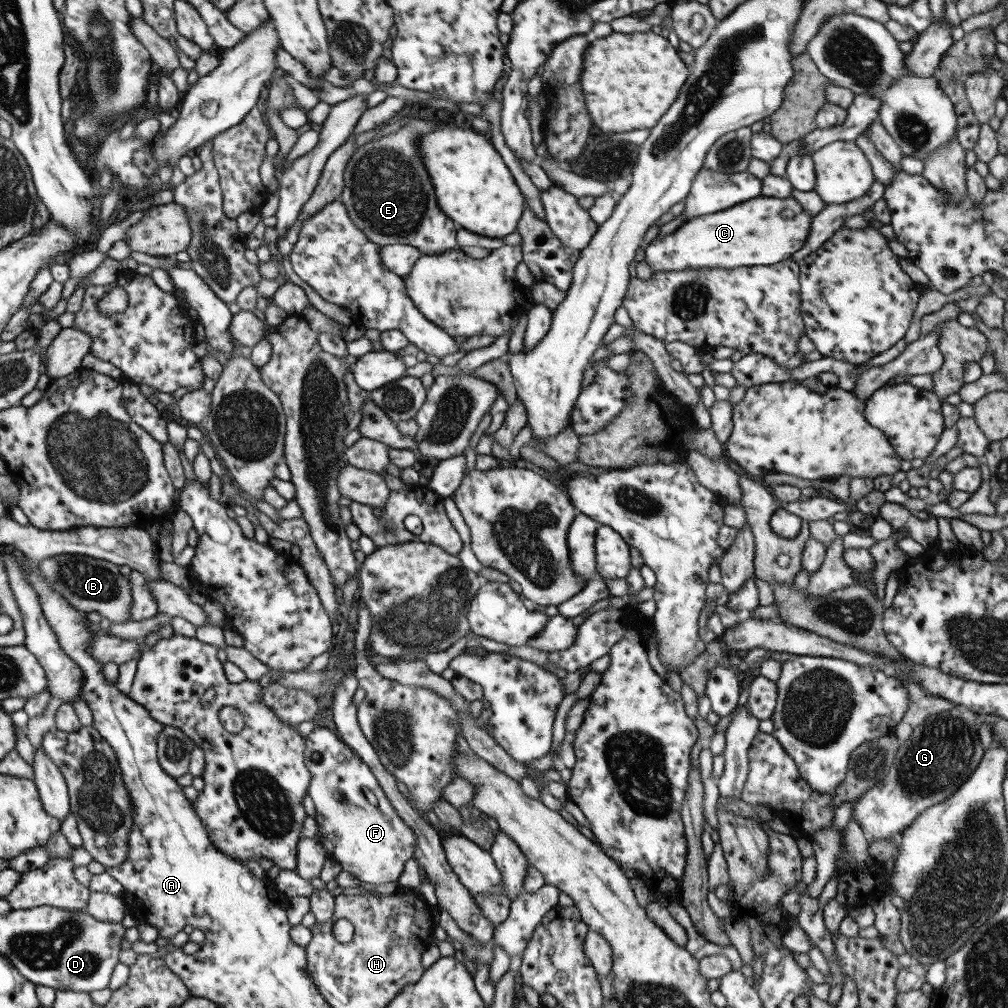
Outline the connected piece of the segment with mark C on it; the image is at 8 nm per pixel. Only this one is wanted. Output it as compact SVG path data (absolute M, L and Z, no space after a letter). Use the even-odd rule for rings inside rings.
M760 194L756 198L721 210L719 213L707 214L683 222L669 235L644 243L643 262L650 266L653 273L698 268L730 269L738 266L772 265L789 259L794 252L800 250L806 241L811 218L801 210L801 206L792 197L769 198Z

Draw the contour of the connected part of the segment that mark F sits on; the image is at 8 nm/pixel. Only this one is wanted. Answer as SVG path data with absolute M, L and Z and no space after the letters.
M320 724L304 736L303 762L309 771L306 794L314 806L312 818L317 825L315 839L323 847L326 856L337 862L341 870L349 872L360 882L367 884L387 884L398 880L406 860L412 857L416 840L411 827L395 814L388 798L383 794L377 779L369 767L341 739Z

